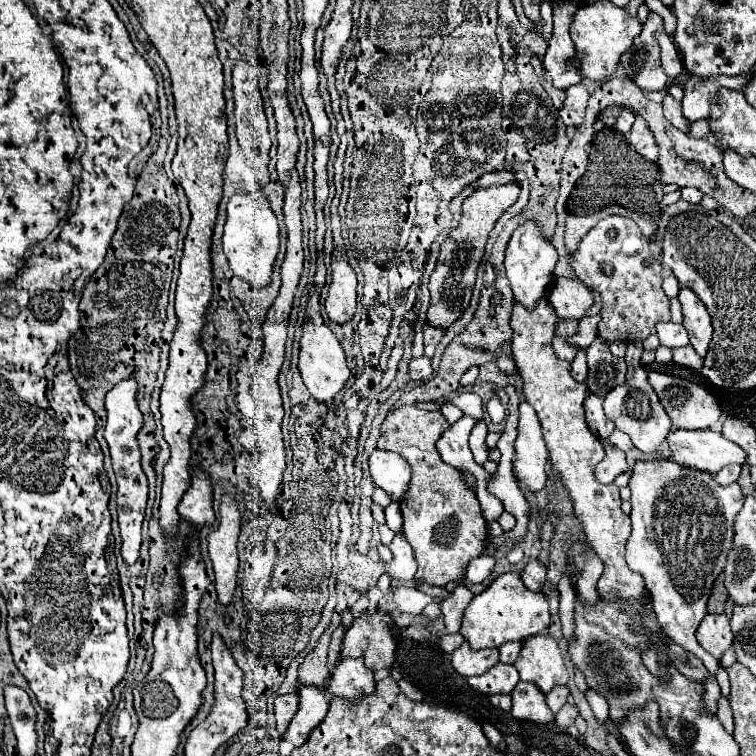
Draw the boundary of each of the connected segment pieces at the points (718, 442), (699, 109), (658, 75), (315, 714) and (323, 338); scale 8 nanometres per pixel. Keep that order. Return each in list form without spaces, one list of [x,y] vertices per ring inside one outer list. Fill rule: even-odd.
[[[712,429],[670,431],[666,441],[672,449],[672,461],[692,465],[714,475],[730,463],[748,465],[748,453]]]
[[[752,71],[738,75],[738,77],[706,77],[698,81],[698,77],[690,77],[690,81],[684,87],[684,99],[682,99],[682,113],[690,121],[706,119],[710,115],[710,107],[716,103],[716,91],[720,87],[726,89],[746,89],[746,85],[752,81]]]
[[[650,13],[642,27],[642,33],[634,39],[632,47],[624,53],[620,63],[640,89],[662,91],[666,87],[668,75],[660,65],[660,45],[654,33],[664,29],[664,19],[658,13]]]
[[[302,685],[298,695],[300,705],[286,731],[286,739],[292,741],[296,747],[308,739],[308,733],[326,717],[328,711],[328,697],[324,687],[318,689],[314,685]]]
[[[318,243],[318,269],[316,269],[316,275],[314,275],[314,291],[310,295],[310,301],[308,301],[308,321],[310,323],[304,323],[302,327],[302,339],[300,339],[300,363],[298,363],[298,369],[300,369],[300,375],[304,379],[304,385],[308,387],[310,395],[316,399],[316,401],[330,401],[334,399],[334,395],[344,387],[344,383],[348,381],[350,377],[350,369],[346,365],[346,357],[344,357],[344,351],[338,343],[338,339],[332,335],[332,331],[324,325],[322,321],[322,315],[320,315],[320,305],[318,305],[318,295],[320,295],[320,289],[324,287],[326,283],[326,267],[324,267],[324,261],[322,261],[322,243]]]

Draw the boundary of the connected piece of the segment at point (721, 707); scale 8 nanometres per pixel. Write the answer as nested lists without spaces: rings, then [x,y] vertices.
[[[722,695],[720,701],[718,701],[718,711],[716,711],[716,717],[722,721],[722,725],[728,729],[728,733],[732,733],[734,729],[734,721],[732,721],[732,711],[730,711],[730,705],[728,705],[728,699]]]

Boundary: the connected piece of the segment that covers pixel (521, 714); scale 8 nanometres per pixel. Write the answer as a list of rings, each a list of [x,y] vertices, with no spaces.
[[[520,681],[512,695],[512,715],[520,721],[534,721],[540,725],[550,725],[554,713],[546,705],[544,693],[534,683]]]

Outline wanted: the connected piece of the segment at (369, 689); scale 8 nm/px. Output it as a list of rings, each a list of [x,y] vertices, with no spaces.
[[[364,657],[360,659],[342,659],[334,673],[330,675],[328,689],[340,697],[362,697],[370,695],[376,689],[374,671],[366,667]]]

